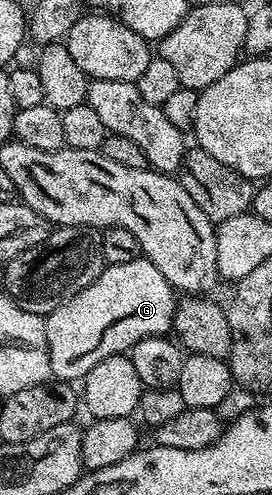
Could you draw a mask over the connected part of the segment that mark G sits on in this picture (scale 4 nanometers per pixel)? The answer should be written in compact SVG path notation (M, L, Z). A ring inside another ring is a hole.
M145 257L137 261L128 261L126 265L107 265L103 272L81 289L77 297L69 297L51 315L46 316L47 344L49 345L49 365L52 376L59 381L79 381L97 365L97 361L105 361L105 357L113 357L130 352L137 341L150 335L166 336L175 322L176 292L169 281L161 277L161 269L153 265Z

